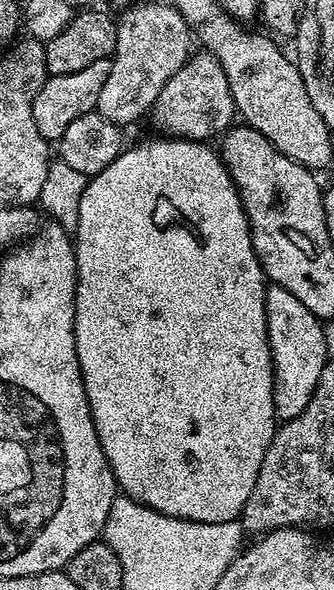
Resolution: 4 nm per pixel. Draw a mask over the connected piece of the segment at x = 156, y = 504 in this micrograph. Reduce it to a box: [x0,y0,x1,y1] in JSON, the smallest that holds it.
[74,137,278,524]

